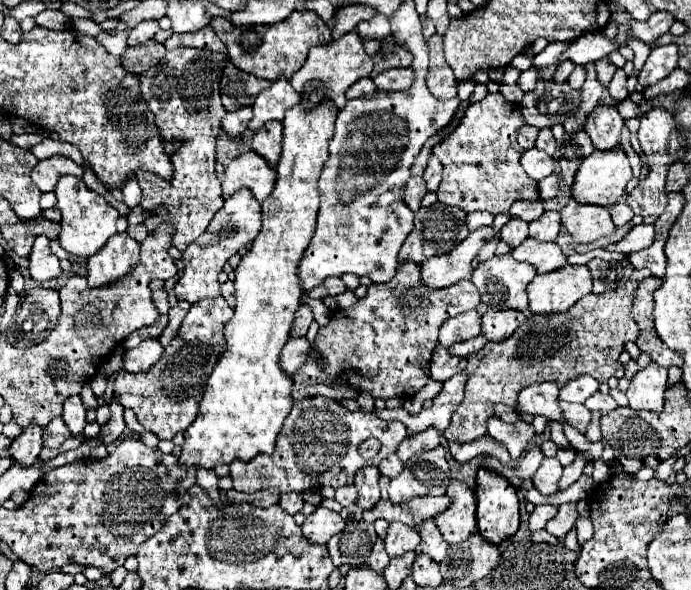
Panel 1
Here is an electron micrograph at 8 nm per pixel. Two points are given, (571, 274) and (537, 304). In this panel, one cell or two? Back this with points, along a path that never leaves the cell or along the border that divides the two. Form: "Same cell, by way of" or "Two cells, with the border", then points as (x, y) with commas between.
Same cell, by way of (542, 291)

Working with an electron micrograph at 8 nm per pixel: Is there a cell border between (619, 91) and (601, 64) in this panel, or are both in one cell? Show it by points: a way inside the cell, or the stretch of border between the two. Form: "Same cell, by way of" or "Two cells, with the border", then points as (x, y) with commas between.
Two cells, with the border (606, 88), (609, 85), (609, 82), (612, 80), (613, 74), (615, 73), (615, 70), (617, 68)

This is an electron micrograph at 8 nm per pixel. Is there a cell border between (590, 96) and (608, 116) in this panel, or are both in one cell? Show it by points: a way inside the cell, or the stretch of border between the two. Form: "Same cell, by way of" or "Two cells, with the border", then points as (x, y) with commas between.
Two cells, with the border (582, 123), (585, 122), (588, 113), (590, 113), (590, 111), (593, 111), (594, 107), (597, 104), (602, 103)

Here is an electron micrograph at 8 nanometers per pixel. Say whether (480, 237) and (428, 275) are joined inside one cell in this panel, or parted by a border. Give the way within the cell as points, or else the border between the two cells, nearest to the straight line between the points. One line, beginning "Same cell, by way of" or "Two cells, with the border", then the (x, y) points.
Same cell, by way of (455, 263)

